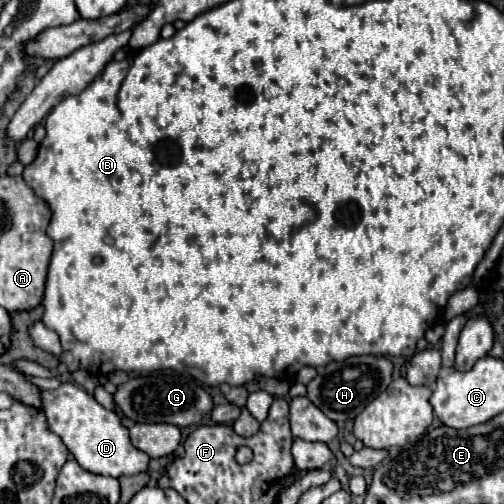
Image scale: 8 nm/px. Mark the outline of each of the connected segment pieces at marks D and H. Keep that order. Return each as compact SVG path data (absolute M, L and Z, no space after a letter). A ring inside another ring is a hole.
M63 383L55 391L43 391L41 399L51 431L61 437L61 441L73 453L77 463L85 467L85 471L97 475L111 475L111 477L137 475L147 471L149 455L133 447L129 439L129 431L121 423L121 417L115 411L109 411L103 405L99 405L93 399L93 395L89 395L83 387Z
M361 355L361 357L349 357L347 361L339 363L329 363L325 367L317 369L317 377L307 385L307 397L335 423L345 423L347 419L355 419L377 395L381 395L381 391L385 391L385 387L391 383L391 371L393 365L391 361L387 361L381 355Z

